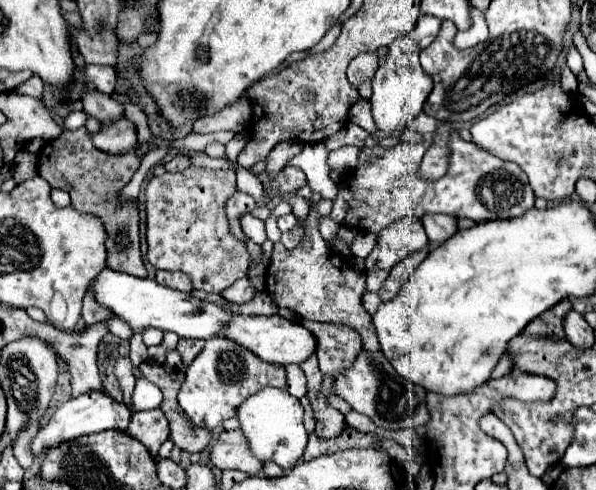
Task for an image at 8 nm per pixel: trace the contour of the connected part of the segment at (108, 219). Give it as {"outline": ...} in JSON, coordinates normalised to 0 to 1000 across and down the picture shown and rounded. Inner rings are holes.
{"outline":[[[143,259],[126,267],[106,267],[92,288],[76,292],[65,312],[65,357],[96,386],[109,386],[119,398],[119,418],[139,435],[163,439],[180,467],[180,537],[183,549],[196,557],[213,557],[223,565],[247,565],[233,512],[233,435],[230,410],[213,414],[206,427],[196,422],[200,390],[220,369],[233,345],[233,324],[227,308],[183,316],[153,292],[153,280]]]}

